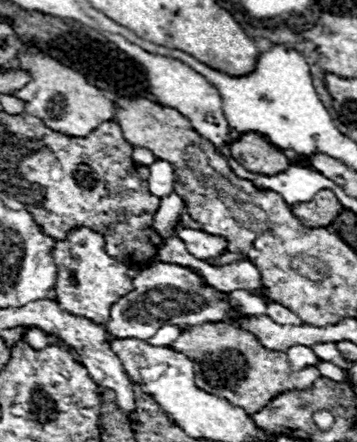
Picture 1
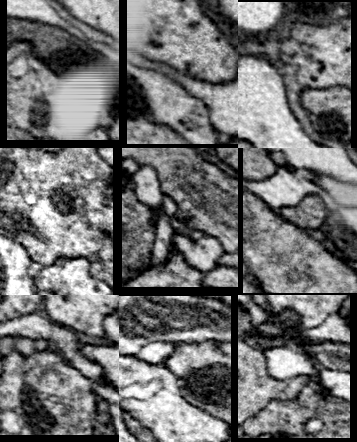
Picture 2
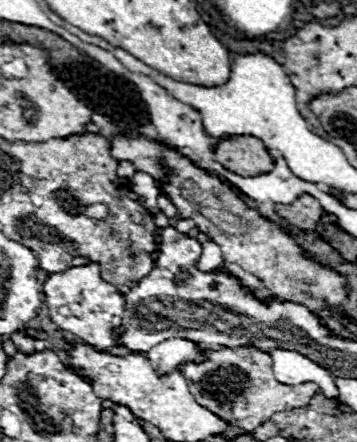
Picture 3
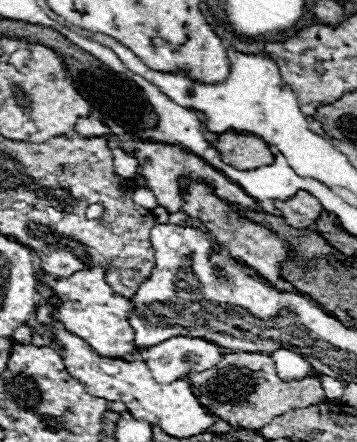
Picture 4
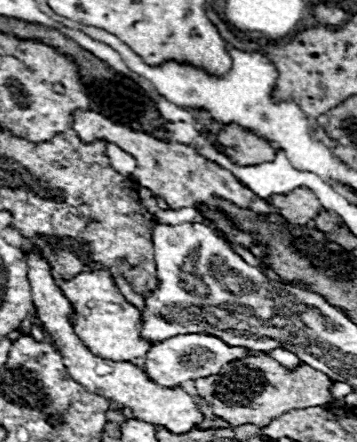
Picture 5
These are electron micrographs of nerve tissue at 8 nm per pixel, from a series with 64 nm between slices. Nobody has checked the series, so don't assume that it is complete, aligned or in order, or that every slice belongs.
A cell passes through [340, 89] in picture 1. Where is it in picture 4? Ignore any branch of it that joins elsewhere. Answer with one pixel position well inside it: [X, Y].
[356, 119]

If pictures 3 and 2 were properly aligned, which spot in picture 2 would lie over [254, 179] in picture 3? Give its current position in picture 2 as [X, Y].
[258, 177]

